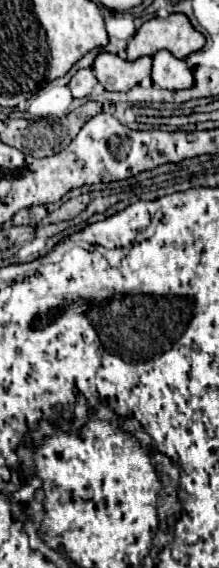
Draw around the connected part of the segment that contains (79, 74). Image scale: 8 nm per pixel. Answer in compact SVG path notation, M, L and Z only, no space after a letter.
M78 69L78 71L72 75L68 87L70 87L70 91L72 91L72 97L74 97L74 99L80 99L80 97L88 97L90 91L92 91L92 87L94 87L96 83L98 83L98 81L96 81L92 69Z

